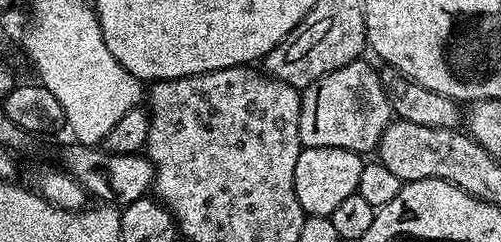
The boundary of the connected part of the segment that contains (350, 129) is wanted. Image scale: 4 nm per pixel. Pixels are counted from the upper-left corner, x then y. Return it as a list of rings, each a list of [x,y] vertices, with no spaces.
[[[362,58],[351,61],[347,66],[339,66],[339,70],[331,70],[331,74],[323,74],[301,92],[299,138],[304,147],[338,148],[362,154],[372,153],[376,149],[377,143],[383,138],[383,130],[387,130],[394,115],[381,81],[381,73],[376,67],[373,69],[367,60]]]

